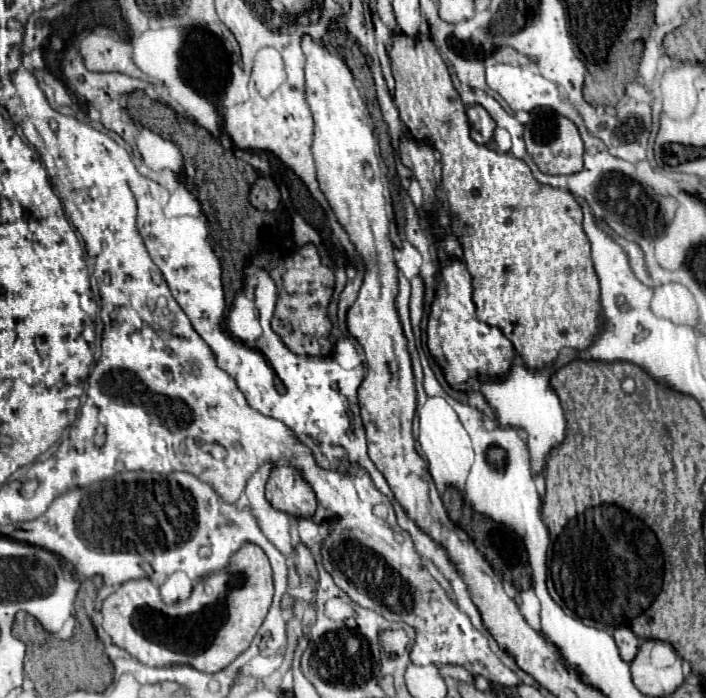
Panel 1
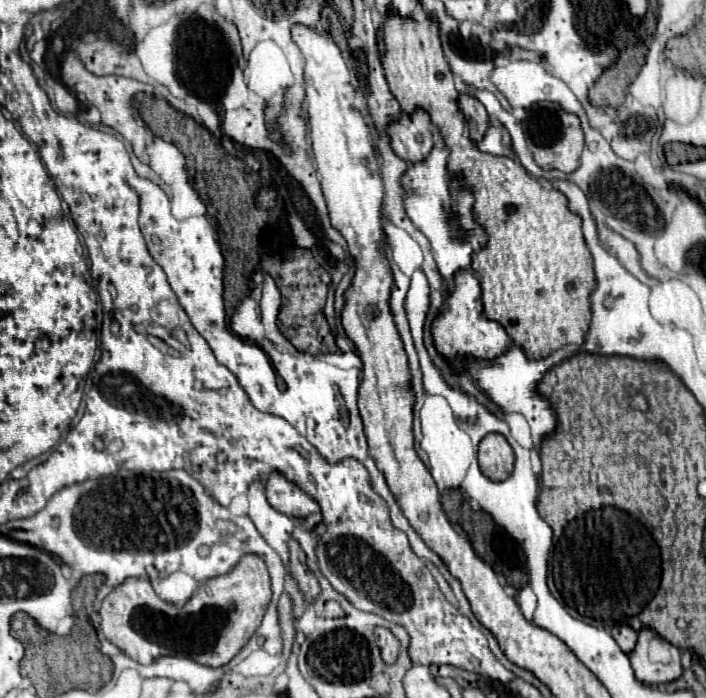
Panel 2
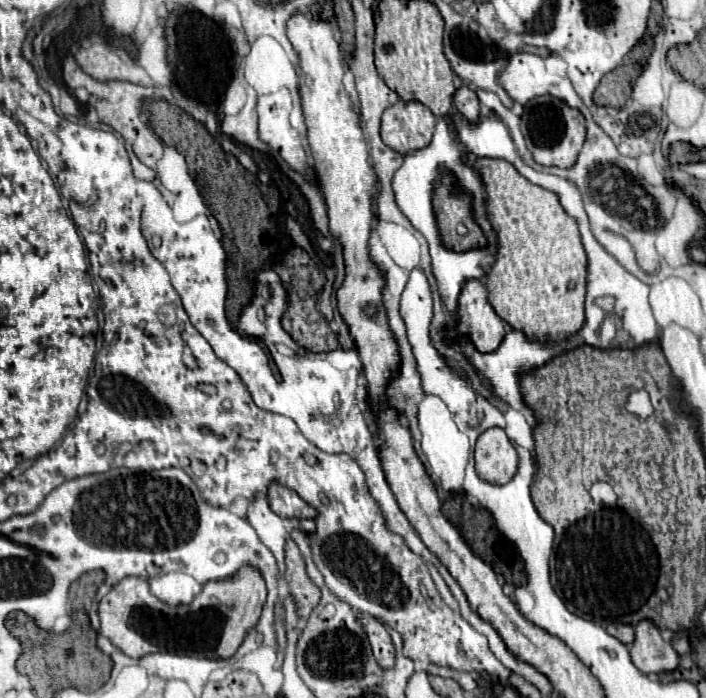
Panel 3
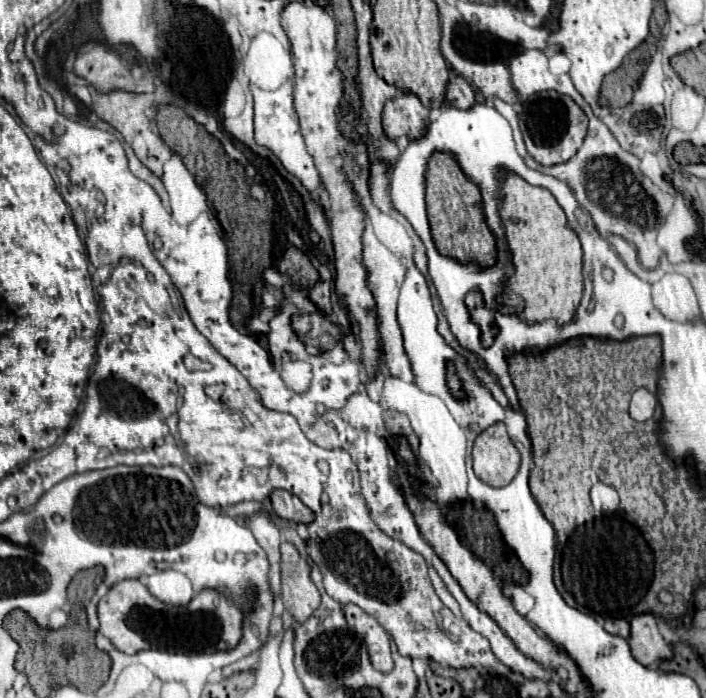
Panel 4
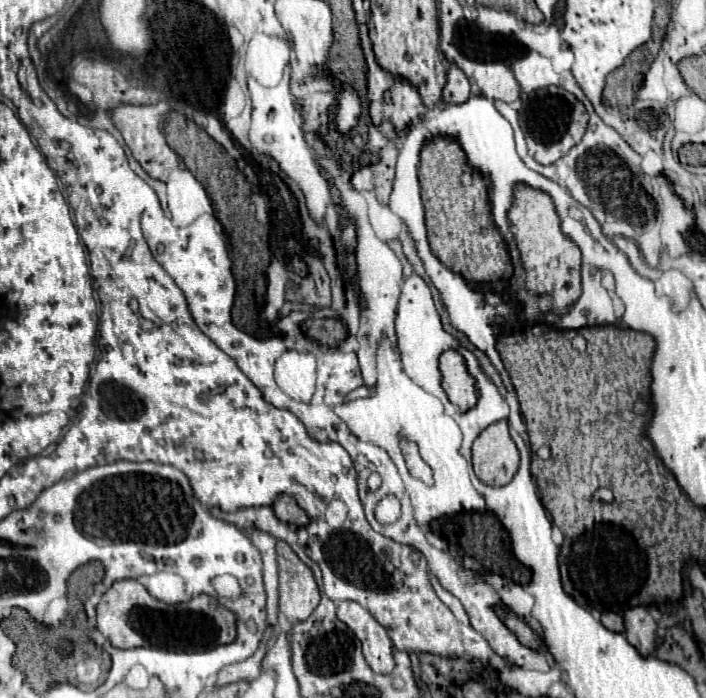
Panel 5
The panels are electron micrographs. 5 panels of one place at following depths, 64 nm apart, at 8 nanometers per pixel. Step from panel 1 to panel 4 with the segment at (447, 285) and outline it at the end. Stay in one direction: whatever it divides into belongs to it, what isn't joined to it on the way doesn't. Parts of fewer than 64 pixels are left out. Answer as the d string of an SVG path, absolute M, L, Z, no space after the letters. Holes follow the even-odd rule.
M474 292L466 296L466 304L470 304L470 312L474 312L474 320L482 324L482 332L486 332L486 336L482 336L482 344L486 344L488 348L490 344L494 344L494 340L490 340L490 336L494 336L494 328L490 328L490 320L494 320L494 312L490 312L490 308L482 304L482 296L474 296Z

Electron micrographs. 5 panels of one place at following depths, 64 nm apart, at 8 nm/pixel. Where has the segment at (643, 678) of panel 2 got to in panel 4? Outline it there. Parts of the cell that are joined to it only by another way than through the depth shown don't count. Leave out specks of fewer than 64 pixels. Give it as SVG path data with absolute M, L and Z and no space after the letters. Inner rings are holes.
M642 614L630 620L630 650L632 656L646 666L654 666L660 660L670 660L672 654L672 646L664 642L664 638L658 632L656 626L656 618L652 614Z

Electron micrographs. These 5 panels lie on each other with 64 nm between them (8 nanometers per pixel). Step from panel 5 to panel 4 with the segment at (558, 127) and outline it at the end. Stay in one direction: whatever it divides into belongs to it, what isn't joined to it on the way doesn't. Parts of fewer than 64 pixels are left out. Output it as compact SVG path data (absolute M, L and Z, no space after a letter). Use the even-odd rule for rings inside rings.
M554 90L534 94L524 102L524 112L520 114L520 130L524 134L524 142L528 154L542 166L564 164L578 152L584 142L588 128L588 118L580 106L576 106L568 96L562 96Z

